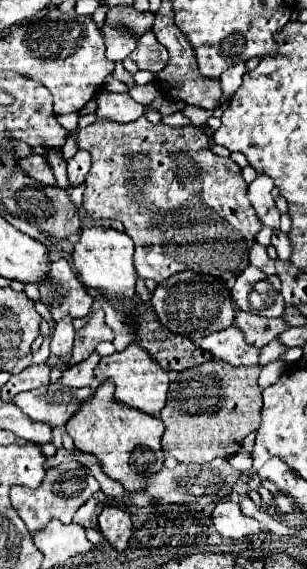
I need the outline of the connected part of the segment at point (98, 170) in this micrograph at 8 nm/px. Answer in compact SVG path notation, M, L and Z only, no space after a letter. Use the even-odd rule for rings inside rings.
M145 117L121 125L121 123L101 123L101 119L85 129L77 129L75 131L75 141L77 141L77 149L85 149L91 153L91 171L89 171L89 179L85 183L85 199L83 199L83 207L87 211L87 215L93 221L99 219L111 219L111 221L121 221L125 225L125 233L135 241L135 269L139 273L139 277L143 279L153 279L157 283L169 279L175 273L181 271L195 271L197 273L197 255L193 255L193 251L197 251L197 247L213 247L213 243L201 243L201 239L209 239L209 235L217 235L217 239L233 239L233 247L241 247L241 239L245 239L245 247L253 247L257 233L261 231L261 225L257 223L257 215L247 199L247 183L241 177L241 167L237 163L233 163L229 157L217 157L209 151L209 139L201 133L201 129L197 127L169 127L169 125L153 125L151 121L147 121Z

